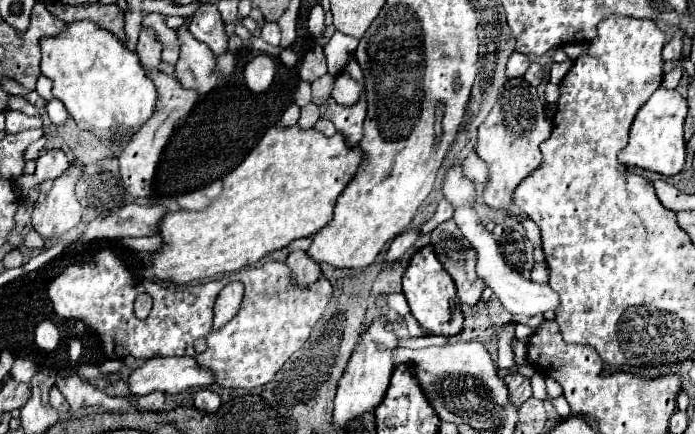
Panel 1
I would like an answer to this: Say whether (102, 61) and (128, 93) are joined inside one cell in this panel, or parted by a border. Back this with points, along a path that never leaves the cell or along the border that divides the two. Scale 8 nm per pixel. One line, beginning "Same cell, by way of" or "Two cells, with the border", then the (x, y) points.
Same cell, by way of (119, 73)

